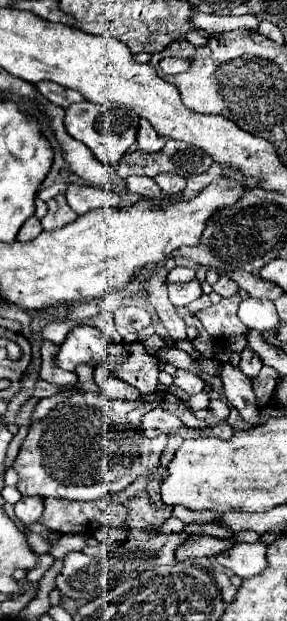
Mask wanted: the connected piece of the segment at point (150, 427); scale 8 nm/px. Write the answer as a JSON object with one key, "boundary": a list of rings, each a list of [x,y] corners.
{"boundary":[[[154,408],[150,410],[142,422],[140,428],[148,438],[156,438],[160,434],[178,434],[184,430],[186,424],[182,424],[174,414],[162,410],[162,408]]]}

